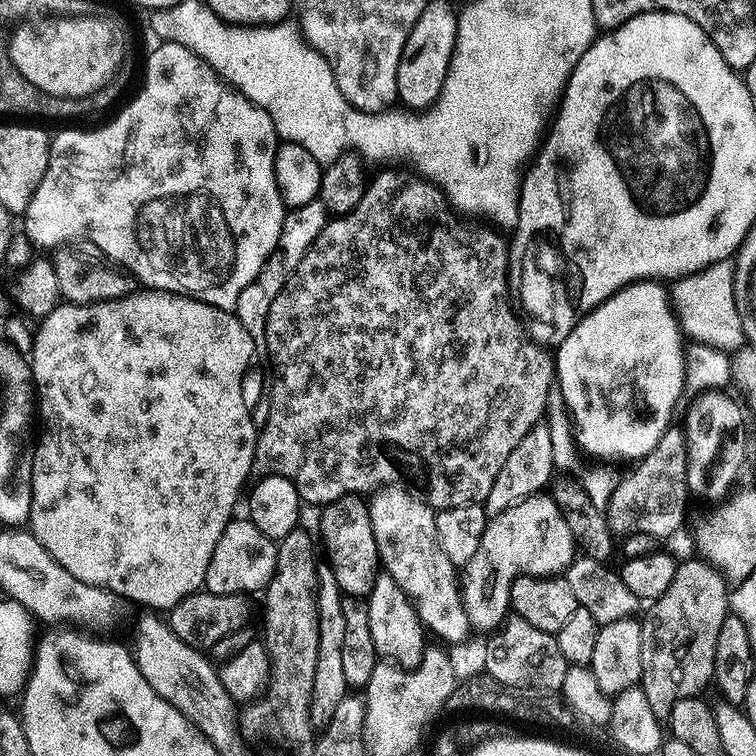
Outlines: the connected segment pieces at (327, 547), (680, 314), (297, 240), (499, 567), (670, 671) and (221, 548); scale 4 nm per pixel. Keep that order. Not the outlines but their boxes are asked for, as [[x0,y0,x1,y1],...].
[[319,494,381,597],[670,260,745,354],[236,198,330,346],[459,494,577,632],[640,560,729,718],[204,518,277,594]]

